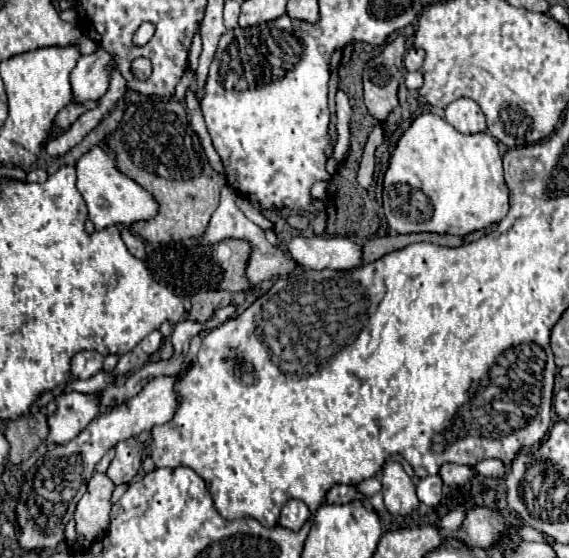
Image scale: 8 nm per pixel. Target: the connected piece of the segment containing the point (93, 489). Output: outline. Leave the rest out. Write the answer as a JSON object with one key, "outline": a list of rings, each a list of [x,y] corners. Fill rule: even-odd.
{"outline":[[[94,474],[88,482],[86,494],[80,498],[76,506],[76,532],[90,542],[100,538],[108,528],[110,514],[110,496],[114,492],[114,484],[106,474]]]}

